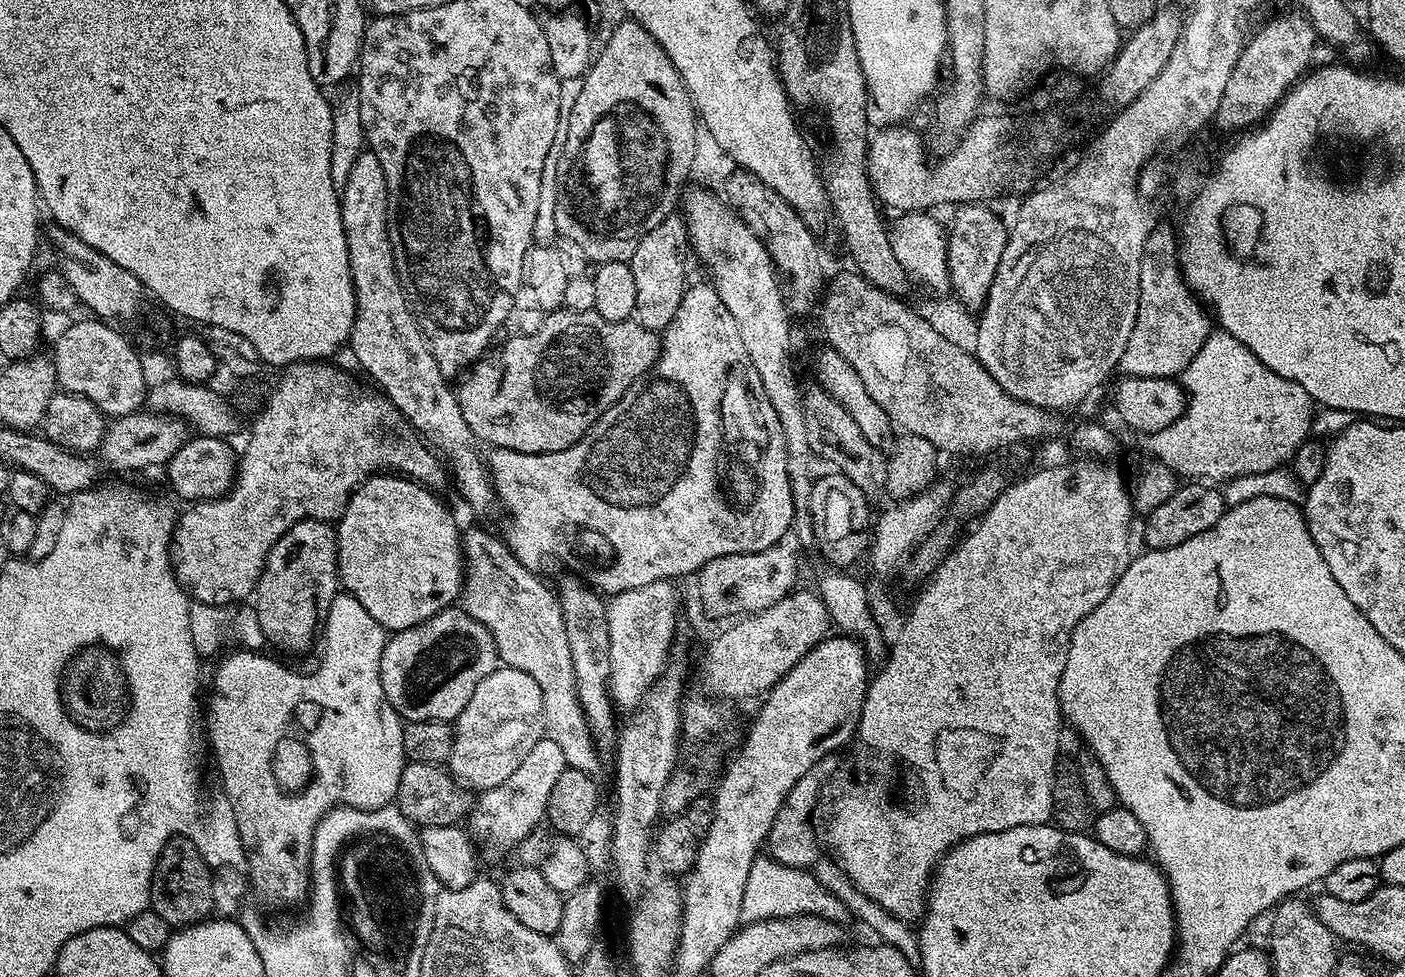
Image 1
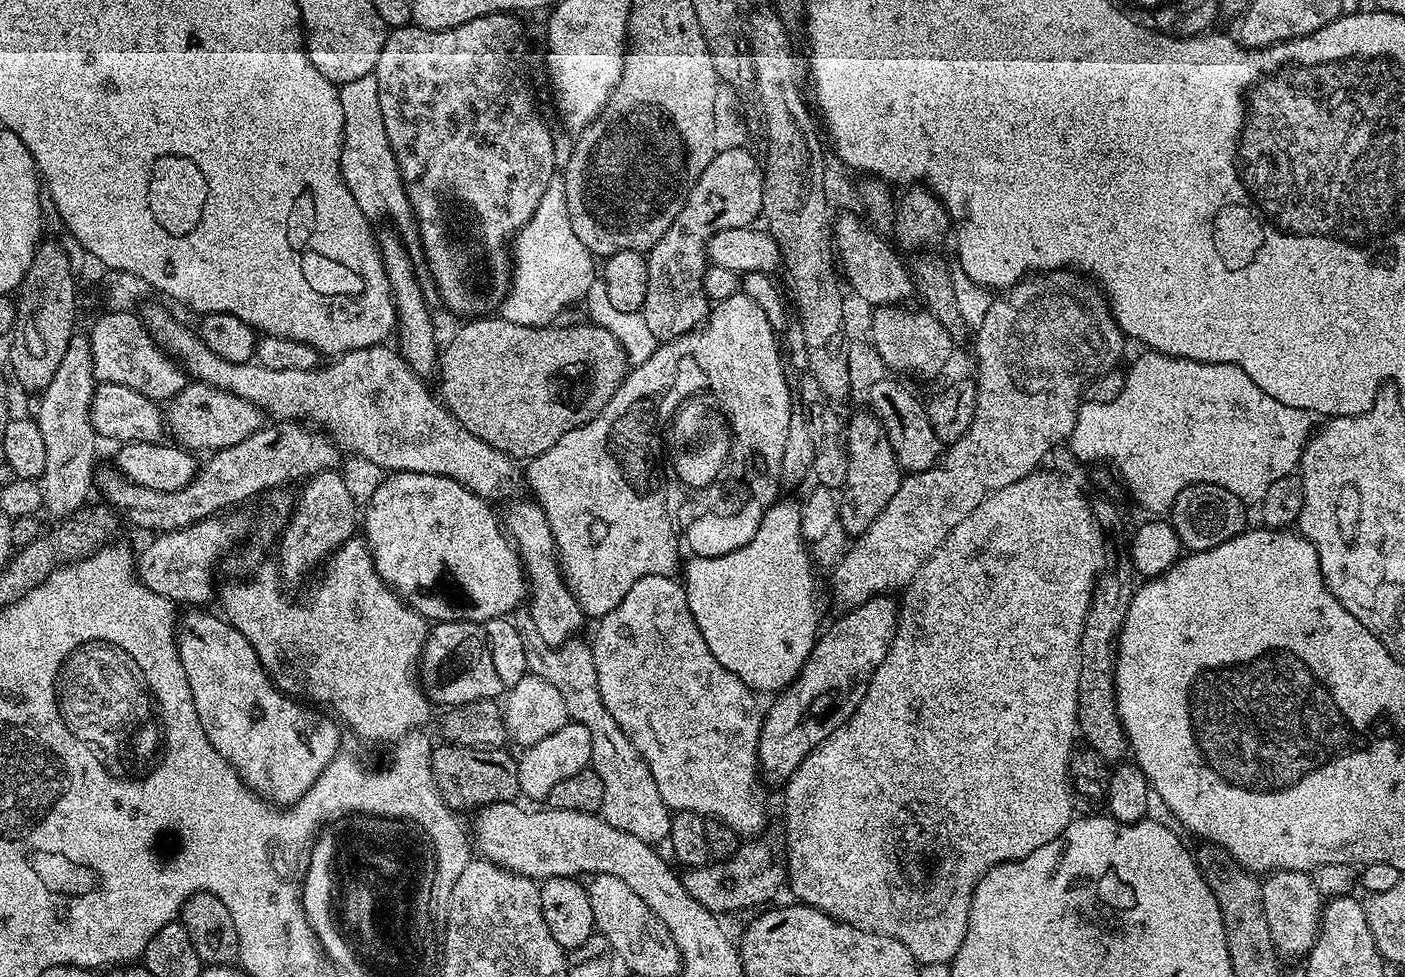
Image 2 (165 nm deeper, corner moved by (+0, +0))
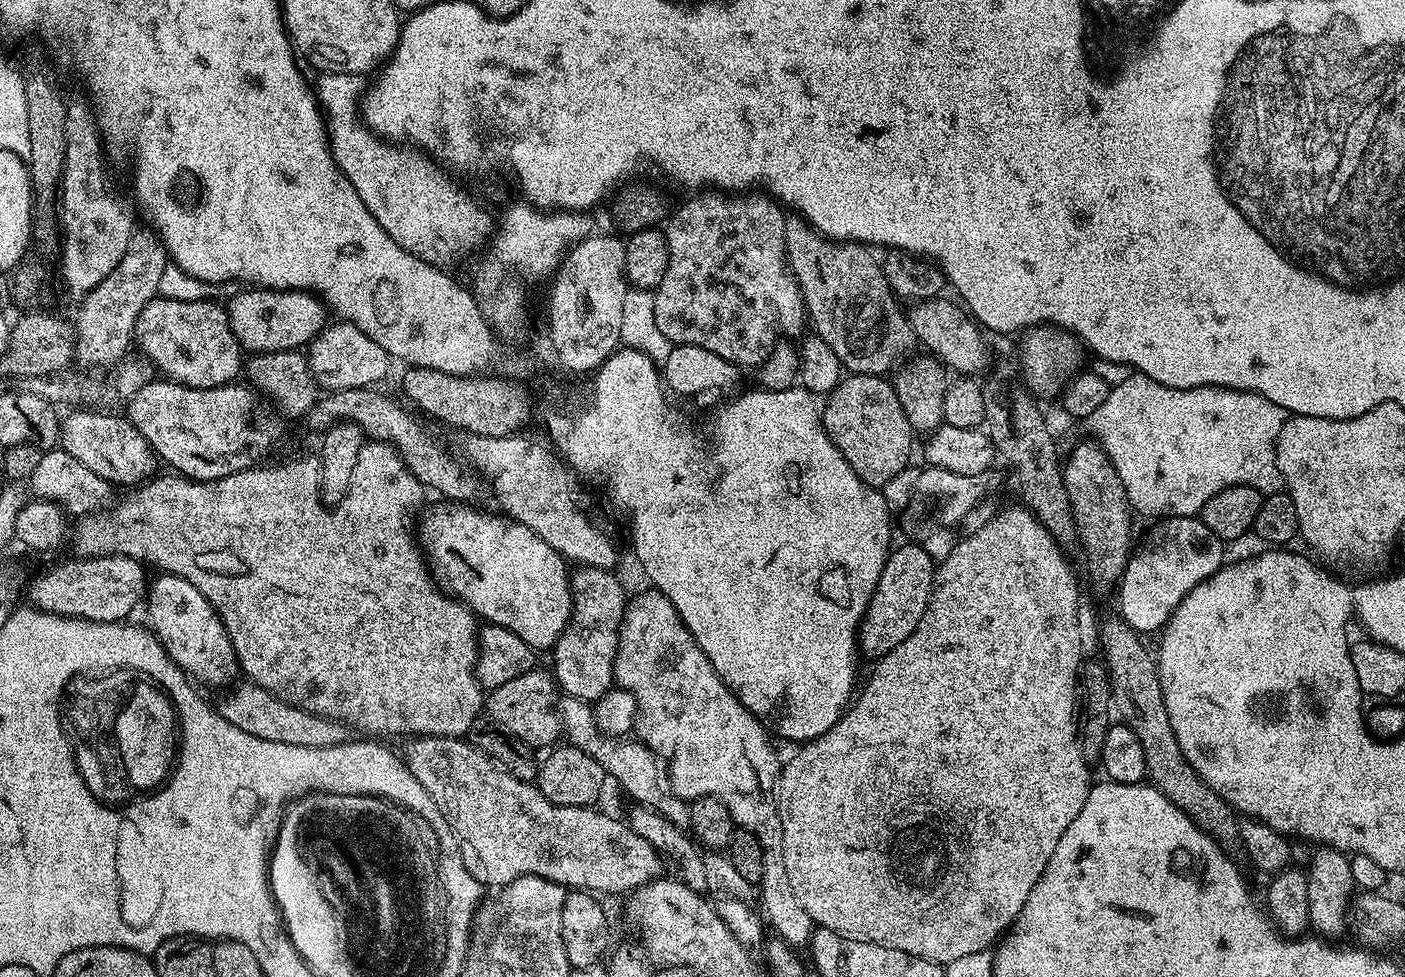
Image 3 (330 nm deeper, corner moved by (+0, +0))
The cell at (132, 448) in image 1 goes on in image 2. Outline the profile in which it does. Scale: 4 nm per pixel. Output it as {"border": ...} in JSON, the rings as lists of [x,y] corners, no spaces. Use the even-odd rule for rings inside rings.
{"border":[[[185,383],[184,389],[166,404],[167,435],[179,447],[196,454],[211,454],[226,446],[238,446],[238,442],[250,438],[250,434],[265,427],[265,424],[264,413],[246,402],[246,398],[238,398],[238,394],[218,390],[209,384]]]}

